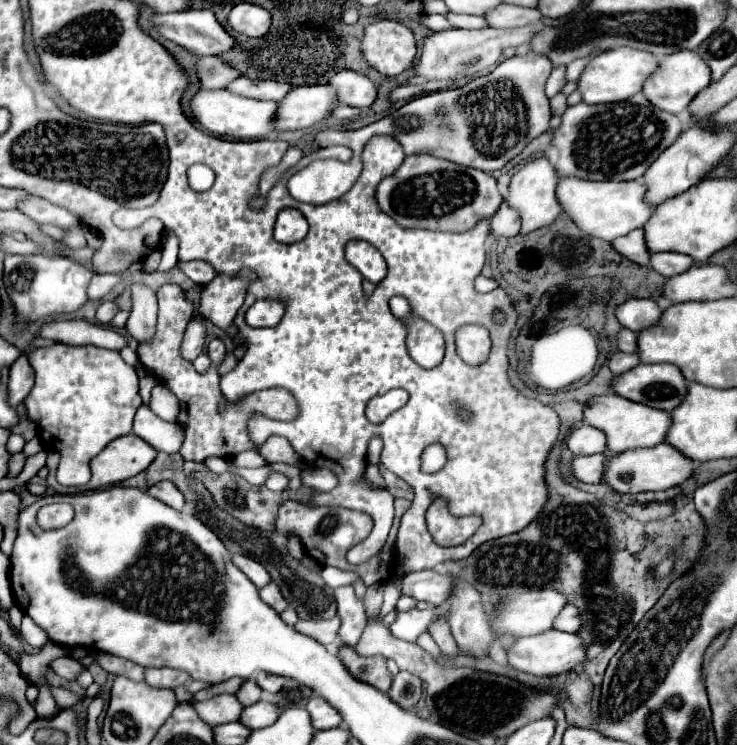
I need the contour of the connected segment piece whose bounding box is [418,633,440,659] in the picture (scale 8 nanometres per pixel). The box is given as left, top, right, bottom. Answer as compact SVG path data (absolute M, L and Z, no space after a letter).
M422 633L420 637L418 637L418 645L422 647L422 649L426 649L434 659L438 659L438 655L440 655L440 649L438 649L438 645L434 643L434 639L428 635L428 633Z

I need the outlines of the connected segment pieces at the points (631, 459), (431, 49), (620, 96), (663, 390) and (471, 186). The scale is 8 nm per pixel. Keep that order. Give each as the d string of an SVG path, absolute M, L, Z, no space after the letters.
M660 443L656 447L648 449L636 449L636 451L624 451L620 455L608 455L608 467L604 467L604 479L602 483L610 485L618 493L642 493L642 491L662 491L676 485L682 485L692 473L694 463L686 459L680 451L676 451L668 443Z
M526 25L520 29L446 29L424 37L422 57L414 71L418 77L428 81L442 81L442 79L470 79L480 71L492 67L504 49L518 47L532 39L532 35L540 31L540 25Z
M616 47L596 55L586 65L586 69L578 79L578 91L582 93L582 101L588 105L624 101L642 89L646 77L650 77L656 67L658 67L656 55L650 55L646 51L636 51L632 47Z
M640 363L632 371L612 377L610 387L620 397L626 397L630 401L644 403L648 407L662 409L662 411L672 411L676 405L680 405L680 401L686 395L686 379L680 375L678 367L668 365L668 363L664 363L664 365L642 365Z
M414 155L406 157L402 167L378 183L376 201L402 227L460 233L472 229L480 219L490 219L500 209L502 195L490 173L430 155Z

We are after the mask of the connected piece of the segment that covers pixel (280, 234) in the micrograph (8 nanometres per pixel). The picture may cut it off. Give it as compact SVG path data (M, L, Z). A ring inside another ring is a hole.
M282 209L278 213L276 225L274 225L274 239L280 243L296 243L300 239L304 239L304 235L308 233L308 223L304 219L304 215L300 215L300 211L296 209Z

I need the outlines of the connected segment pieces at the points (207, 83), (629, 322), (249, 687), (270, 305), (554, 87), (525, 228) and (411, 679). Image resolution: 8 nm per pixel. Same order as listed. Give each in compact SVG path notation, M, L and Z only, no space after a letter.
M198 57L194 69L200 89L224 89L232 79L238 77L238 71L218 57Z
M628 299L616 307L616 319L622 327L640 331L654 325L662 315L662 309L652 299Z
M252 679L244 681L242 687L240 687L238 693L236 693L236 699L238 699L244 707L248 707L248 705L260 701L260 697L262 697L262 689L260 689Z
M273 299L258 300L246 311L246 323L250 327L276 327L284 313L283 302Z
M563 65L552 69L545 85L545 94L549 99L559 93L563 89L564 85L566 85L567 81L565 79L565 72L566 66Z
M540 157L540 159L532 159L528 161L510 181L510 187L508 187L508 195L504 197L504 203L508 203L508 207L516 209L518 215L520 215L520 221L522 221L522 229L520 229L520 235L528 235L532 231L538 231L540 227L548 227L548 223L552 223L560 213L560 205L556 201L556 185L558 185L558 177L556 177L556 171L552 167L552 163L546 159L546 157Z
M400 671L394 681L392 681L392 687L388 691L388 697L400 705L400 707L406 707L408 711L416 707L416 703L420 701L422 697L422 681L416 679L416 675L412 673L406 673L406 671Z

